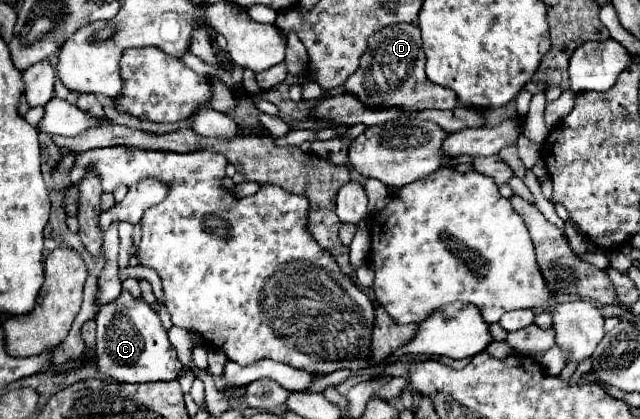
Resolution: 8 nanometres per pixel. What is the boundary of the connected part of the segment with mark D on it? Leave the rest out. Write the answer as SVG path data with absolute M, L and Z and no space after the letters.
M414 23L386 25L368 37L368 49L360 57L360 67L344 81L342 87L346 93L358 97L370 109L402 109L402 111L454 109L458 105L456 93L450 89L442 89L440 85L434 85L424 73L424 63L426 55L418 25Z

